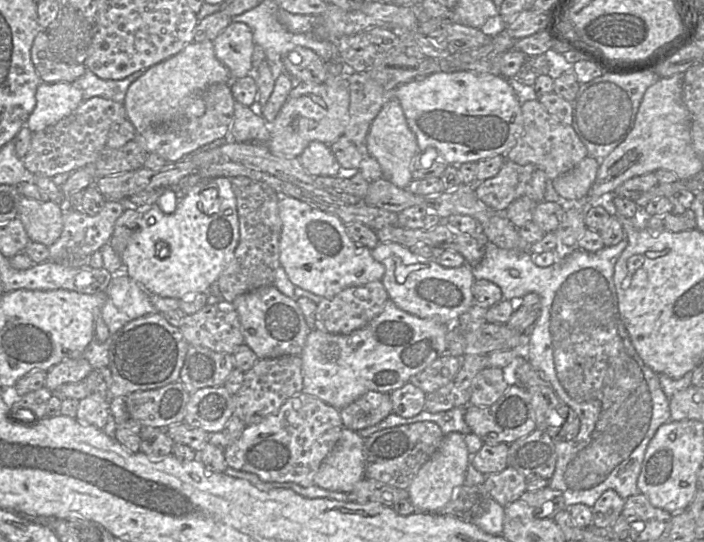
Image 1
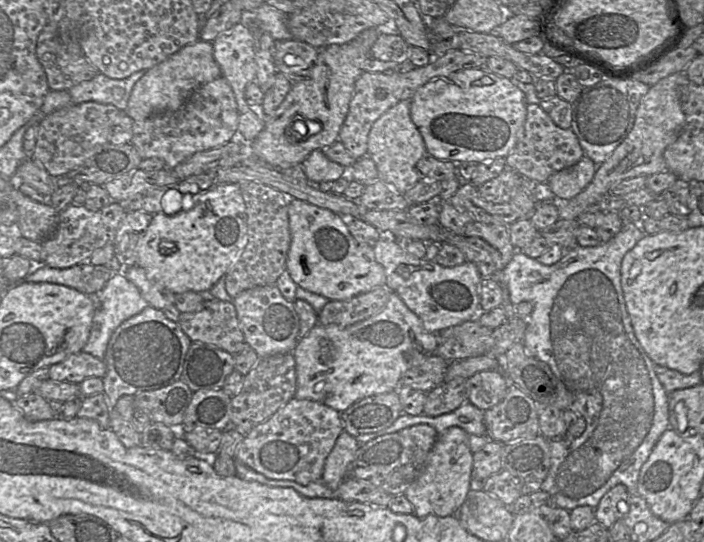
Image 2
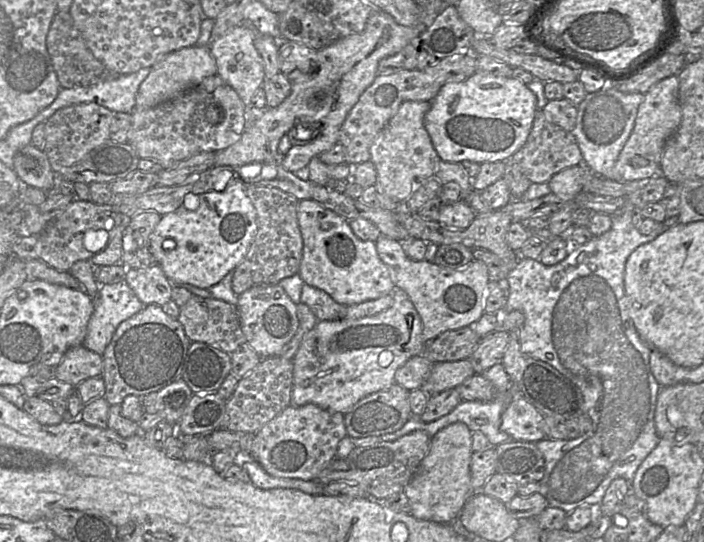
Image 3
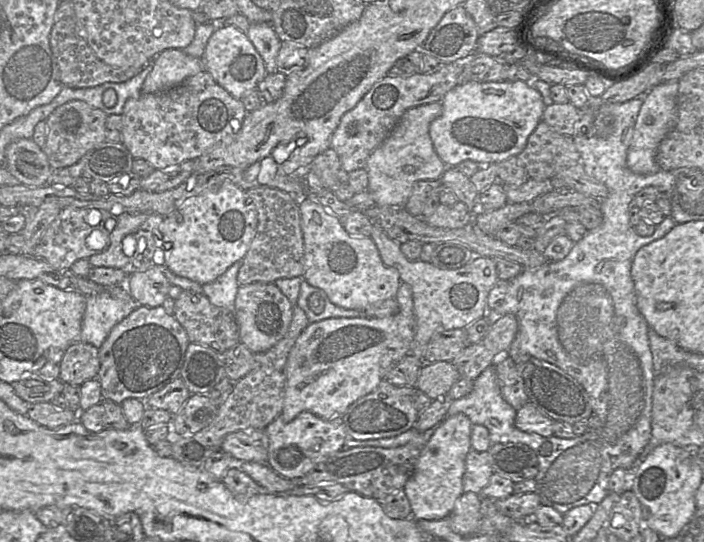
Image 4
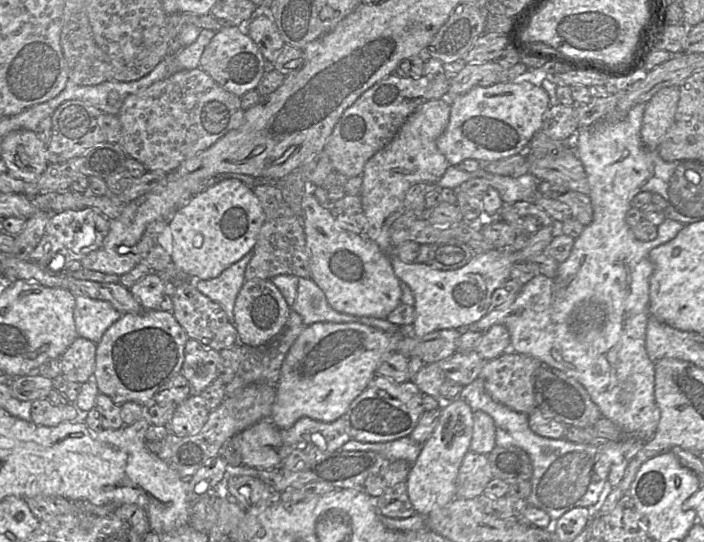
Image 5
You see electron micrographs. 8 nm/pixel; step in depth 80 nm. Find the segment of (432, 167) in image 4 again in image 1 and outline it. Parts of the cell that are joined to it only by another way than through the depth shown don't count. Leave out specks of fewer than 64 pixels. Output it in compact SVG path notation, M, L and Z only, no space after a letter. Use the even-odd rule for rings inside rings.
M395 98L387 102L378 116L372 122L366 138L366 154L375 158L381 166L383 177L399 188L408 188L412 181L413 163L415 158L421 153L417 139L413 131L409 128L403 109L399 101Z

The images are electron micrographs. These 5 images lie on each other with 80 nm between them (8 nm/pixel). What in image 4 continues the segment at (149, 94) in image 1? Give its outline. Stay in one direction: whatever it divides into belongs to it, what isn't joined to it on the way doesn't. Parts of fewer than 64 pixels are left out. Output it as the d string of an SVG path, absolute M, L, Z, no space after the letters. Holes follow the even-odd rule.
M166 49L152 60L152 70L142 84L141 93L167 91L202 71L205 69L200 58L192 57L182 49Z

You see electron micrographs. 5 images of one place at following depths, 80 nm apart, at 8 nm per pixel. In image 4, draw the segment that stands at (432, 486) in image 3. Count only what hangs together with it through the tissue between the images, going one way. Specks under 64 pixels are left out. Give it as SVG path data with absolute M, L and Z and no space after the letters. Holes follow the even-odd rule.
M462 413L446 416L436 426L430 440L421 449L414 471L404 486L412 519L446 519L453 510L456 500L464 493L463 475L466 455L471 450L471 429L470 419Z

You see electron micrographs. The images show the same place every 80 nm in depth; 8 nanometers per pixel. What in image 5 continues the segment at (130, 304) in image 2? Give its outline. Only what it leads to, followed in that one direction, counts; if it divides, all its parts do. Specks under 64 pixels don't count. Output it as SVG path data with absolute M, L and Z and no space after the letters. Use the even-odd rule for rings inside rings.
M75 295L74 321L78 337L97 344L105 331L122 315L108 301Z

